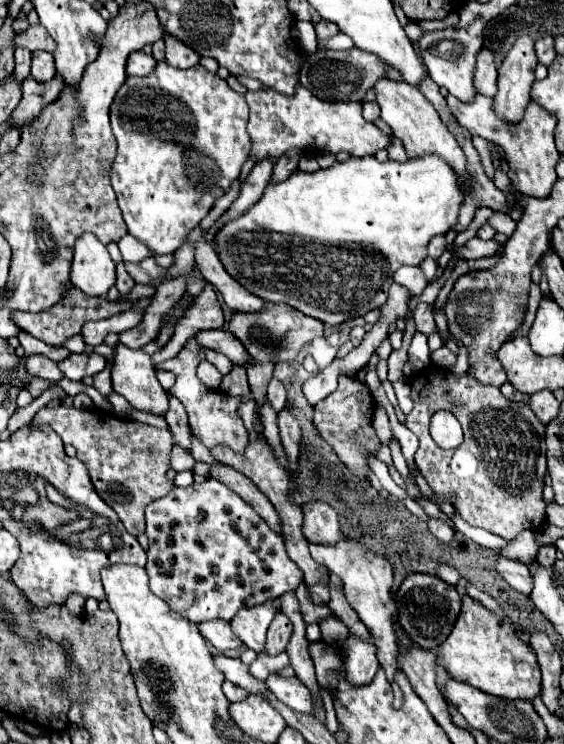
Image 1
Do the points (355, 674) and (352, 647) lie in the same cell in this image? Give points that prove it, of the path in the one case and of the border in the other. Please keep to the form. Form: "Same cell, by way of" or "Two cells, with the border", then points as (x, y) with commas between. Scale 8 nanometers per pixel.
Same cell, by way of (355, 660)

